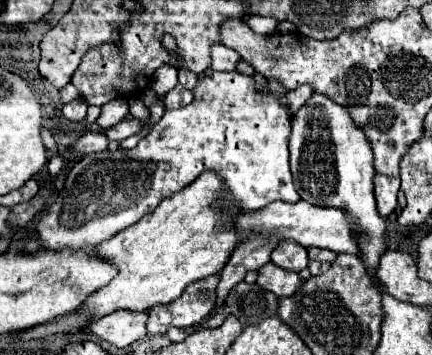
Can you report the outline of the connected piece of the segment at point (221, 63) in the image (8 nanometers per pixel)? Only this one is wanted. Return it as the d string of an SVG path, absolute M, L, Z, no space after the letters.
M213 45L211 49L211 59L213 71L233 71L239 63L239 55L233 49L227 49L225 45Z

